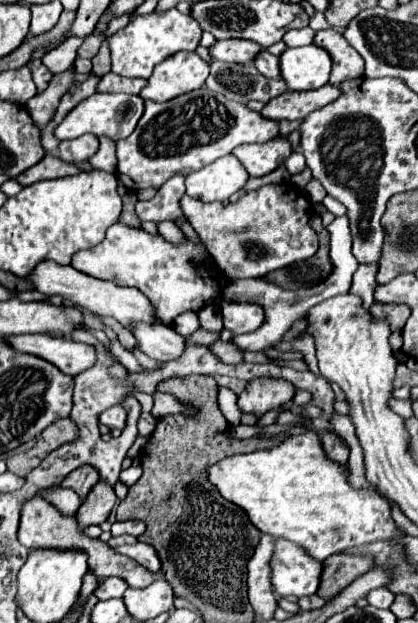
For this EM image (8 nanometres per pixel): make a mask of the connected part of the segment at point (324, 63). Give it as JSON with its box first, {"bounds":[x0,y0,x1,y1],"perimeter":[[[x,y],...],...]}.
{"bounds":[281,44,331,90],"perimeter":[[[315,44],[287,48],[281,54],[281,76],[289,90],[313,90],[325,86],[331,74],[331,54]]]}

